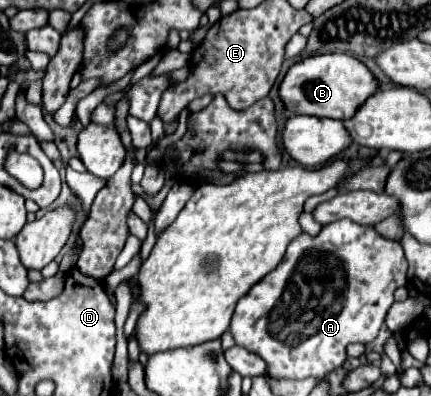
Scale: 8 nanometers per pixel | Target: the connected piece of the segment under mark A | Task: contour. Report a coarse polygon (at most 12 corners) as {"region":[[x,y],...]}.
{"region":[[351,219],[291,241],[235,305],[273,379],[325,377],[407,285]]}

